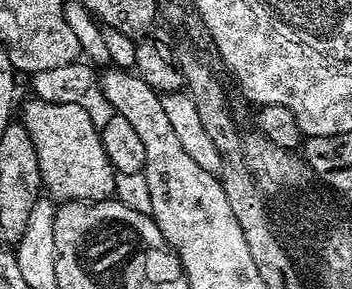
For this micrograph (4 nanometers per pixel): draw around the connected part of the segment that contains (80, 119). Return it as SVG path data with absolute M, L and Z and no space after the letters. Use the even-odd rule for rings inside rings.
M37 98L22 108L20 123L32 134L32 146L36 146L36 158L40 162L42 188L55 201L81 200L93 202L114 196L115 170L104 154L102 133L92 124L88 110L80 105L61 105Z

